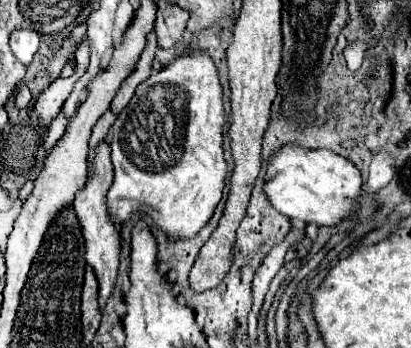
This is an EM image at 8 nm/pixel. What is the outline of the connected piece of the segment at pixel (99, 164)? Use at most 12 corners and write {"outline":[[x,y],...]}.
{"outline":[[102,139],[92,177],[74,199],[86,261],[104,311],[120,267],[120,233],[106,213],[110,143]]}

